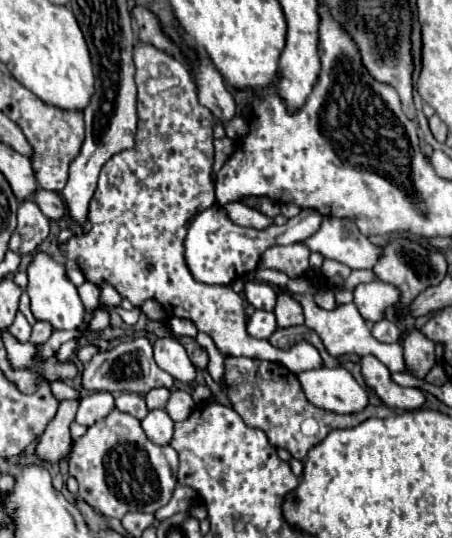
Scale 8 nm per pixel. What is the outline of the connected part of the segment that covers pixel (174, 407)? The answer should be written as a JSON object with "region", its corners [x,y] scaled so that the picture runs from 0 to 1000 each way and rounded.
{"region":[[[385,723],[367,745],[367,768],[376,771],[381,783],[407,783],[416,779],[416,768],[425,768],[429,745],[412,727]]]}

